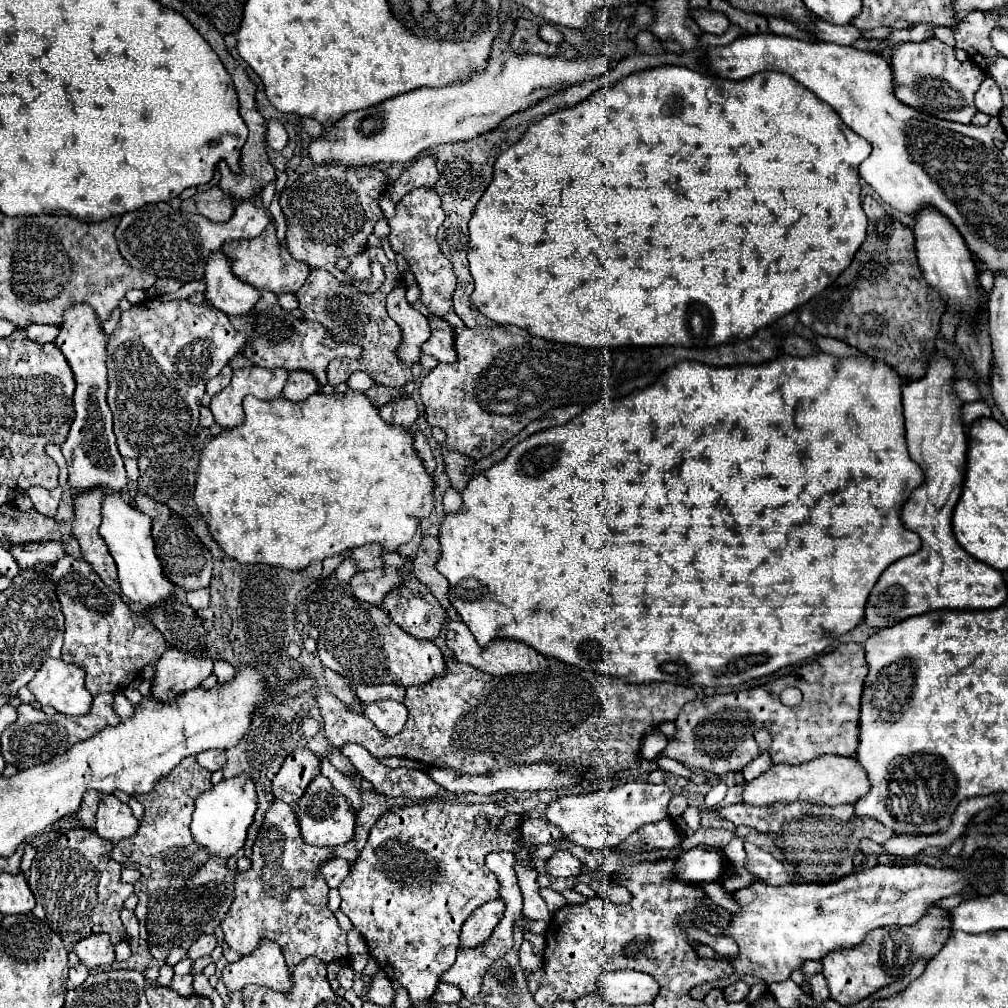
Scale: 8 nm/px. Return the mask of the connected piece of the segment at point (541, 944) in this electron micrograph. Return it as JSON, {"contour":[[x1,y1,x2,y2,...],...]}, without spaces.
{"contour":[[523,931,523,937,525,939,529,939,531,943,533,943,533,953,539,957,539,961,543,963,543,949,545,949,545,937,543,935,533,935,533,933,529,933,529,931]]}

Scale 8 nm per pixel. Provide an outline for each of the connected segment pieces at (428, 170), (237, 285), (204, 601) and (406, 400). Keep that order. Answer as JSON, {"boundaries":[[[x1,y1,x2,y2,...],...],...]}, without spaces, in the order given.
{"boundaries":[[[425,155,419,157,417,161,413,161,409,167,403,169,403,173,399,175,399,179,395,183,391,183,389,193,393,203,399,203,399,199,411,189,411,187,421,187,421,185,435,185,439,179,437,167,435,167,435,157,433,155]],[[223,251,211,253,205,265,205,295,213,307,227,315,245,315,259,301,261,291,241,281,231,271,229,257]],[[209,589,189,591,189,593,185,593,185,597,187,597,187,603,193,609,205,609,205,607,209,607]],[[399,397,393,399,389,403,385,403,383,407,379,407,379,413,385,421,393,423,393,425,401,425,401,427,411,427,415,423,415,419,419,417,417,405,413,401,413,397]]]}

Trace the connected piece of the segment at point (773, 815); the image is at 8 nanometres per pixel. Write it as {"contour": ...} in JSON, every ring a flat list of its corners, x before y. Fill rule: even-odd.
{"contour":[[797,801,791,805,767,805,767,807,751,807,751,805,727,805,717,807,719,817,735,823,735,825,749,825,757,831,773,831,777,833,777,847,783,849,789,855,805,853,805,881,815,883,829,883,837,881,853,871,853,855,857,851,857,841,861,837,869,837,875,843,883,843,885,839,893,837,893,831,883,827,875,819,863,819,853,815,853,805,837,805,837,807,823,807,815,803],[819,853,831,853,831,855,819,855]]}

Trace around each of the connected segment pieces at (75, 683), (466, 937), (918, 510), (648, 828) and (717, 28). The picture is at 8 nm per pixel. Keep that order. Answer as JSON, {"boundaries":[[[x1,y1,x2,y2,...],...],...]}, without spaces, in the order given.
{"boundaries":[[[45,659,41,669,35,673,27,687,41,705,49,705,65,715,83,715,91,709,93,697,85,689,85,671,79,665,65,663,61,659]],[[495,899,495,901,489,901,485,905,481,905,479,909,473,911,473,915,465,921,463,929,461,929,461,949,475,949,479,947,481,943,485,943,493,929,497,927,497,923,501,921,503,917,503,899]],[[933,355,925,377,903,385,903,409,909,455,923,469,923,483,901,509,901,521,921,537,921,549,891,563,879,577,867,601,865,623,889,627,907,617,935,609,993,609,1007,599,1003,573,965,553,951,531,953,507,959,499,965,473,965,427,959,421,961,401,953,391,953,363]],[[667,817,663,821,657,823,649,823,643,825,645,827,645,849,643,851,651,851,651,849,671,849,677,843,683,841,681,833,677,831,677,827,673,825,673,821]],[[693,11,691,17,697,21,697,25,705,31,705,33,713,33,713,35,723,35,729,29,729,19,719,13,719,11]]]}

